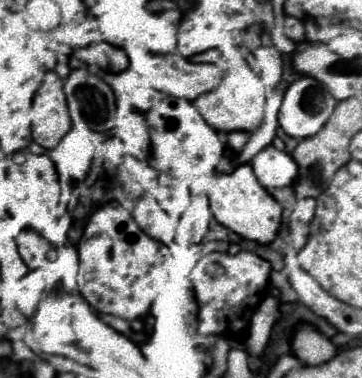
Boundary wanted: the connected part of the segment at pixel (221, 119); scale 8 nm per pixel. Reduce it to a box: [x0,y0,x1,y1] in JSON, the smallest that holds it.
[193,49,265,135]

